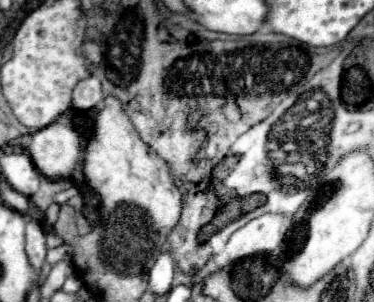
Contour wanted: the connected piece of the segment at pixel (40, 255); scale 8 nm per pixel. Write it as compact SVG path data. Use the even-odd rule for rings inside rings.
M30 219L26 225L26 253L30 257L30 263L34 269L40 269L46 259L46 235L42 231L42 225L36 219Z

